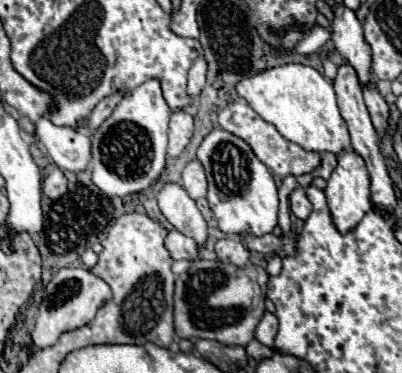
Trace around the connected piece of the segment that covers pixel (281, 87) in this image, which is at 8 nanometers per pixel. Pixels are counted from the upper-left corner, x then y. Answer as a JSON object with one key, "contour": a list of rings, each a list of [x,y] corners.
{"contour":[[[285,63],[259,73],[251,73],[235,85],[235,91],[253,111],[257,111],[265,121],[273,123],[287,141],[297,143],[303,149],[317,153],[331,151],[339,155],[343,149],[351,147],[349,131],[337,109],[331,81],[309,65]]]}

